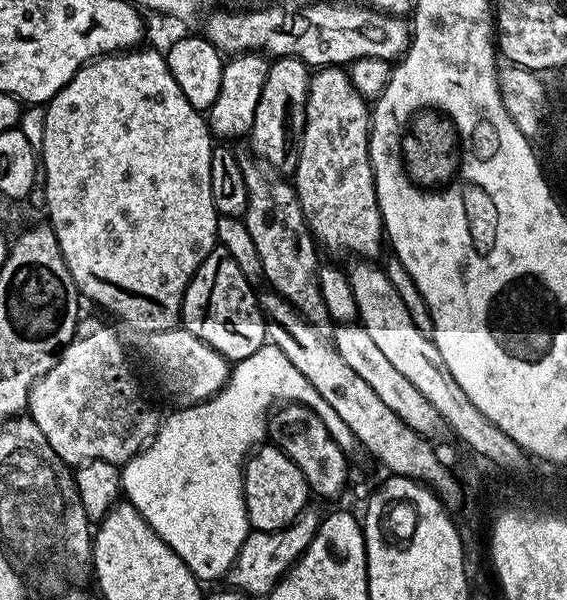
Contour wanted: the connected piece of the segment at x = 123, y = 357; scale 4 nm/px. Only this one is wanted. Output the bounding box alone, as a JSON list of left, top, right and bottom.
[26,316,162,464]

